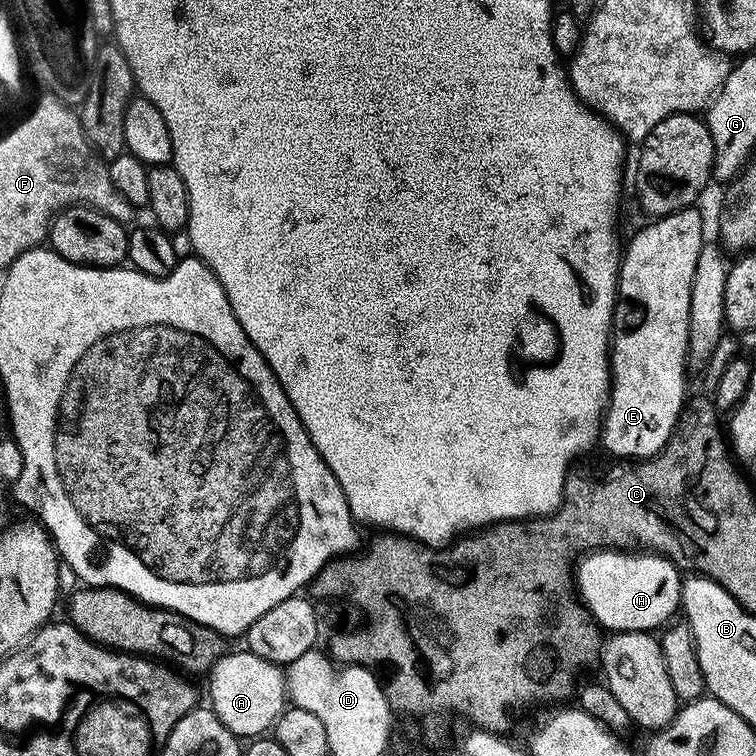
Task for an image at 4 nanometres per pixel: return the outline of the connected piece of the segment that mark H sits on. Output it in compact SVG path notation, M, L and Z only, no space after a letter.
M592 550L587 554L581 555L579 557L578 563L580 565L575 565L574 568L574 588L576 584L576 588L580 591L580 596L578 595L578 600L581 605L586 609L588 607L588 612L593 616L595 623L599 625L601 629L607 630L609 633L614 632L652 632L653 630L660 630L665 627L673 619L671 617L675 614L675 612L679 613L681 611L682 605L680 603L680 589L682 587L682 572L681 569L677 568L675 564L672 563L671 560L666 556L658 556L655 554L649 554L644 550L628 550L628 551L620 551L620 550Z

